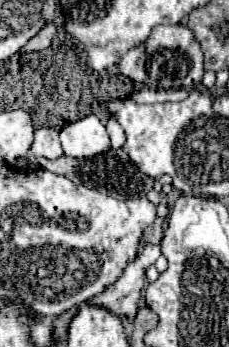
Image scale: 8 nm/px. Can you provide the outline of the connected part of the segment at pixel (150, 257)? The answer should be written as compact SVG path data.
M146 243L140 249L138 257L134 257L134 261L126 265L122 275L86 303L102 305L104 309L110 309L110 313L114 313L116 317L134 321L140 309L142 289L146 287L146 269L148 265L154 265L158 257L160 257L160 245Z

